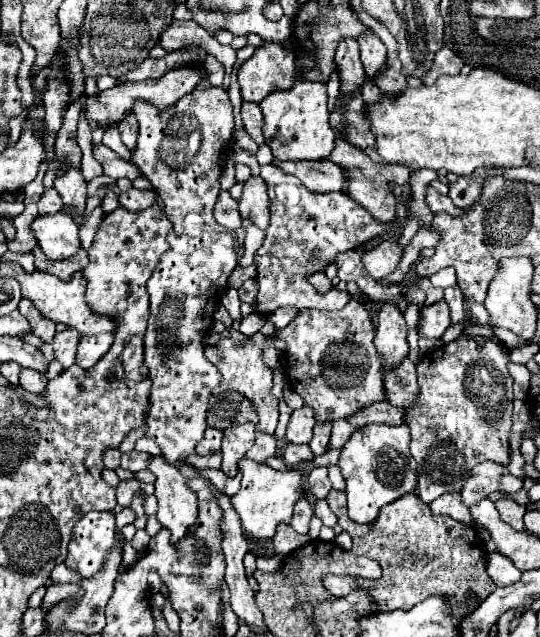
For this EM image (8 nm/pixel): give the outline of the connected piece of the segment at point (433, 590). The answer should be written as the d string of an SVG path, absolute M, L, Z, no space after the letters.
M330 490L326 500L328 500L328 506L332 508L332 512L338 516L338 524L342 526L342 530L346 530L352 536L352 542L354 542L352 554L366 556L366 558L380 562L382 578L372 582L366 590L368 590L368 594L372 594L376 598L376 602L380 604L382 610L388 610L388 612L390 610L410 610L414 604L426 600L428 596L440 596L446 598L454 606L452 608L454 614L461 616L467 608L465 601L469 593L474 592L479 599L485 600L495 590L496 584L490 580L490 576L486 572L486 564L488 564L486 544L480 538L478 530L470 524L456 522L450 516L432 514L428 504L424 504L416 494L406 494L406 496L398 498L396 502L384 506L380 510L380 516L374 522L376 524L374 530L368 524L356 524L348 518L344 492Z

